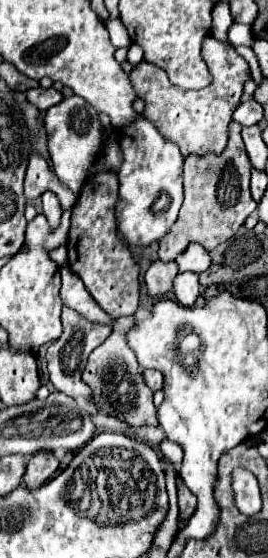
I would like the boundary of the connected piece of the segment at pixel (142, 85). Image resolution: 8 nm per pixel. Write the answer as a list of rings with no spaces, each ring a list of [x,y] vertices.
[[[208,36],[202,44],[202,58],[212,74],[212,82],[202,90],[178,90],[168,82],[168,76],[158,66],[148,62],[140,62],[130,72],[130,82],[138,98],[144,100],[144,116],[154,122],[154,126],[164,134],[164,138],[172,138],[178,144],[182,156],[204,156],[208,152],[222,154],[228,140],[228,124],[232,120],[232,112],[240,104],[242,86],[248,76],[248,64],[242,56],[236,54],[224,42]]]

